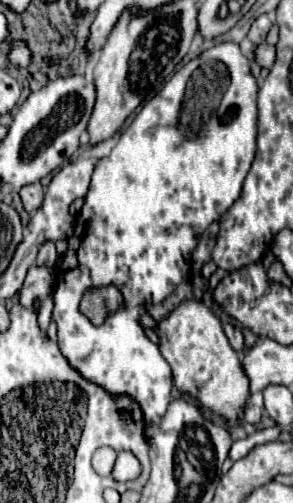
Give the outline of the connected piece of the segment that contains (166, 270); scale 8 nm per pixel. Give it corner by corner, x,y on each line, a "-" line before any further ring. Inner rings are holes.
223,42
223,44
217,44
209,50
205,50
199,58
191,60
189,64
185,64
181,70
177,70
173,74
173,78
163,86
162,90
157,92
151,100
145,102
142,105
141,112
133,118
131,126
121,133
119,142
115,144
115,148
111,150
111,154
103,160
97,162
95,166
95,172
93,172
93,178
91,178
91,186
89,186
89,192
85,196
85,202
83,202
83,208
79,212
79,222
75,226
75,236
69,238
69,248
67,252
61,256
61,264
59,264
59,270
55,272
55,290
53,290
53,322
57,324
57,342
59,342
59,350
61,354
67,358
67,362
89,382
105,388
105,392
109,392
111,396
131,396
143,410
143,420
145,424
159,424
159,420
163,418
163,412
167,412
167,404
171,402
171,390
173,390
173,376
171,376
171,368
167,364
167,360
161,356
159,352
159,346
153,344
145,332
143,332
143,326
141,326
141,314
145,312
145,304
151,302
151,304
159,304
163,302
169,294
173,294
173,290
185,282
189,278
189,270
191,270
191,252
195,250
195,244
199,242
199,236
209,228
211,222
219,220
223,216
223,212
227,212
227,208
231,208
231,204
239,198
241,194
241,186
243,186
243,180
251,168
251,162
255,158
255,136
257,136
257,82
249,70
249,60
241,54
239,46
233,44
233,42
-
201,60
215,60
215,62
223,62
227,66
227,72
231,76
231,82
227,86
227,92
223,94
223,100
221,100
221,106
219,110
215,112
215,116
205,124
205,128
197,134
197,136
185,136
181,130
177,130
173,126
173,122
179,122
179,106
181,106
181,100
183,100
183,94
185,94
185,86
187,86
187,80
191,78
191,74
199,68
-
81,258
87,258
87,262
83,262
83,266
79,264
-
107,284
115,284
123,298
125,298
125,308
117,310
113,316
109,316
105,320
105,324
101,326
93,326
91,320
81,314
79,310
79,302
81,302
81,296
87,288
93,288
93,286
107,286

